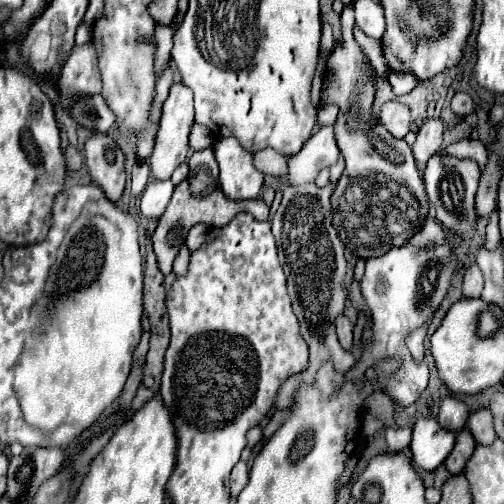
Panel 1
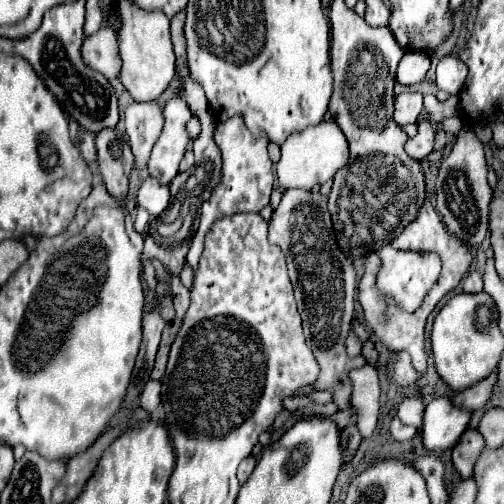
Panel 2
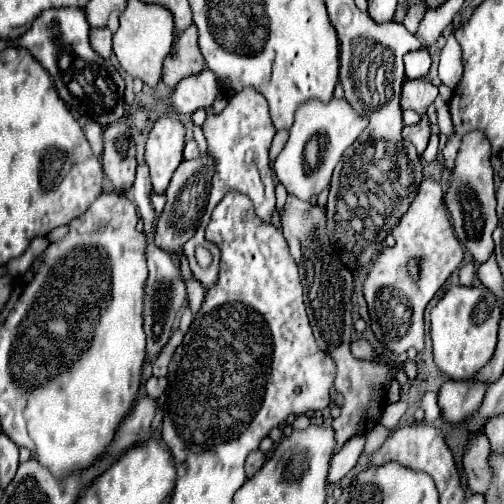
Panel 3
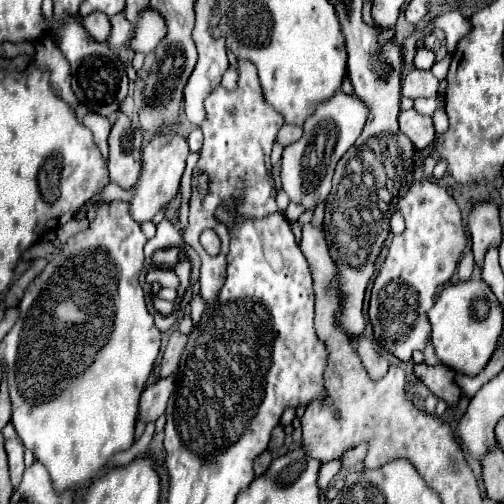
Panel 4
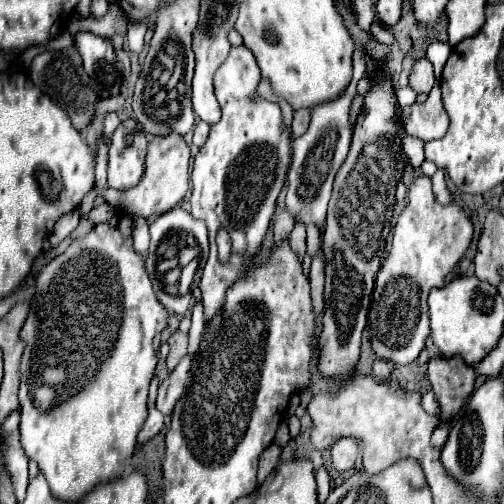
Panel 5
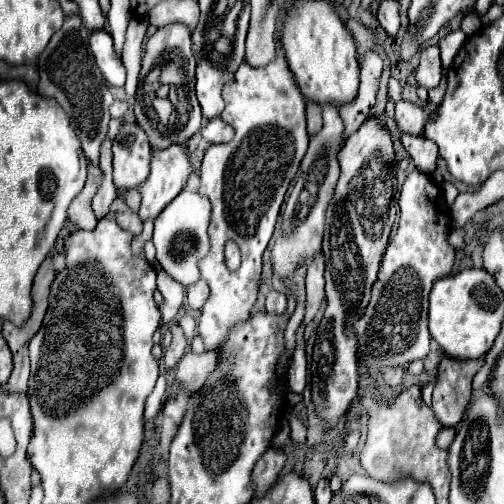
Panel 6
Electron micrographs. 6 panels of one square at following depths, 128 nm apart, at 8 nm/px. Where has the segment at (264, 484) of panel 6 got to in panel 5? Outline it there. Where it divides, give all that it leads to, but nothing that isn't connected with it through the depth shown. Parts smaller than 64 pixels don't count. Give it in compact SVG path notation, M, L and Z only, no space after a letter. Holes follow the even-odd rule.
M270 444L262 454L260 454L260 466L258 466L258 482L262 484L264 478L276 468L280 458L280 446L278 444Z

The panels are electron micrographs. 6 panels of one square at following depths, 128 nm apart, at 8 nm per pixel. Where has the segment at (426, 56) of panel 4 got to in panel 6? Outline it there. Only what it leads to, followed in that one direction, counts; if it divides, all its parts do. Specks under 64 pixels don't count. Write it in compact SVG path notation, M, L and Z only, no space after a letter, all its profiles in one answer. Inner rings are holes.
M456 30L456 32L450 32L448 36L444 36L444 38L438 42L440 60L442 60L442 68L444 68L444 70L452 64L454 56L456 56L456 52L460 50L460 44L464 44L464 40L466 40L466 34L460 32L460 30Z

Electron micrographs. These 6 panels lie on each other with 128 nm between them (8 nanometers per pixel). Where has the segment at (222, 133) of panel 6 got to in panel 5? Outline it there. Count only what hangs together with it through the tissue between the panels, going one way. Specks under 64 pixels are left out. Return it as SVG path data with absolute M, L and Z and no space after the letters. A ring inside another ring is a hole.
M198 122L196 128L194 128L194 132L192 132L192 142L194 142L196 146L202 146L202 144L206 142L206 138L208 138L208 130L210 130L210 124Z

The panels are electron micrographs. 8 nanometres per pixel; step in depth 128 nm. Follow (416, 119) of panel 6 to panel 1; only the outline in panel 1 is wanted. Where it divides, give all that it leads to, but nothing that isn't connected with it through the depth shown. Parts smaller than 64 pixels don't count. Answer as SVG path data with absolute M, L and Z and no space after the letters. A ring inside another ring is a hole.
M428 118L422 122L422 126L416 134L416 142L412 146L414 160L420 168L424 168L426 160L440 150L442 134L444 134L444 124L440 118Z

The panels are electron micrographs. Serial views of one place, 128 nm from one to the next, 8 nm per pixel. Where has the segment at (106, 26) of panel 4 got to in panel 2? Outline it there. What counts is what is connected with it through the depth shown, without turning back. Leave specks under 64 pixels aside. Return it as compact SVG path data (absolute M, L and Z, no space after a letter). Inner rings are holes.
M100 28L96 34L88 36L82 44L80 54L86 66L104 74L110 82L118 78L120 58L118 58L118 46L112 28Z

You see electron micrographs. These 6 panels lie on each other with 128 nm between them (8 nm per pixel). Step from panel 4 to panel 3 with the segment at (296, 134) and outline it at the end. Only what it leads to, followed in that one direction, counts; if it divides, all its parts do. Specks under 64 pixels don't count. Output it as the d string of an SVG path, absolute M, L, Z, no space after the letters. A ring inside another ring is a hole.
M276 132L274 140L272 140L272 146L270 146L270 160L274 160L282 152L286 140L288 140L288 132Z

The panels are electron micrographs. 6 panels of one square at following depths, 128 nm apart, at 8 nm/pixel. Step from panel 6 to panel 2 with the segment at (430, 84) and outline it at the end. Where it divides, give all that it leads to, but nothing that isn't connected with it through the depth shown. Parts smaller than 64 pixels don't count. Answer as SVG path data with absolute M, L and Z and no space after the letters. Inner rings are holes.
M404 92L400 96L396 96L394 100L394 122L398 126L406 126L406 124L414 124L418 114L422 112L422 94L414 94L414 92Z

